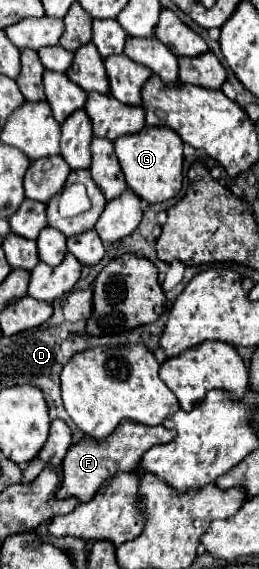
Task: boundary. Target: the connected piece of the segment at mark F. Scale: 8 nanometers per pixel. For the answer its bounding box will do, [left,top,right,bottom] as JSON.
[57,419,175,503]

